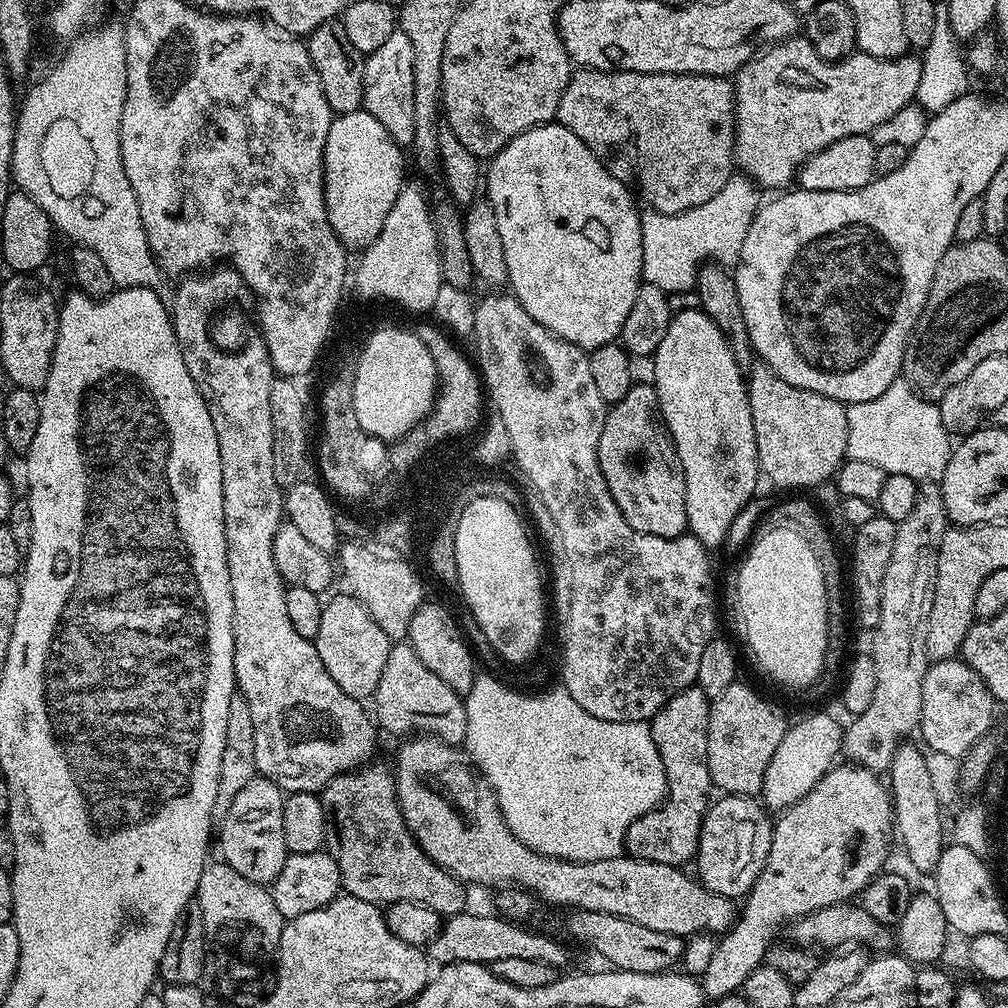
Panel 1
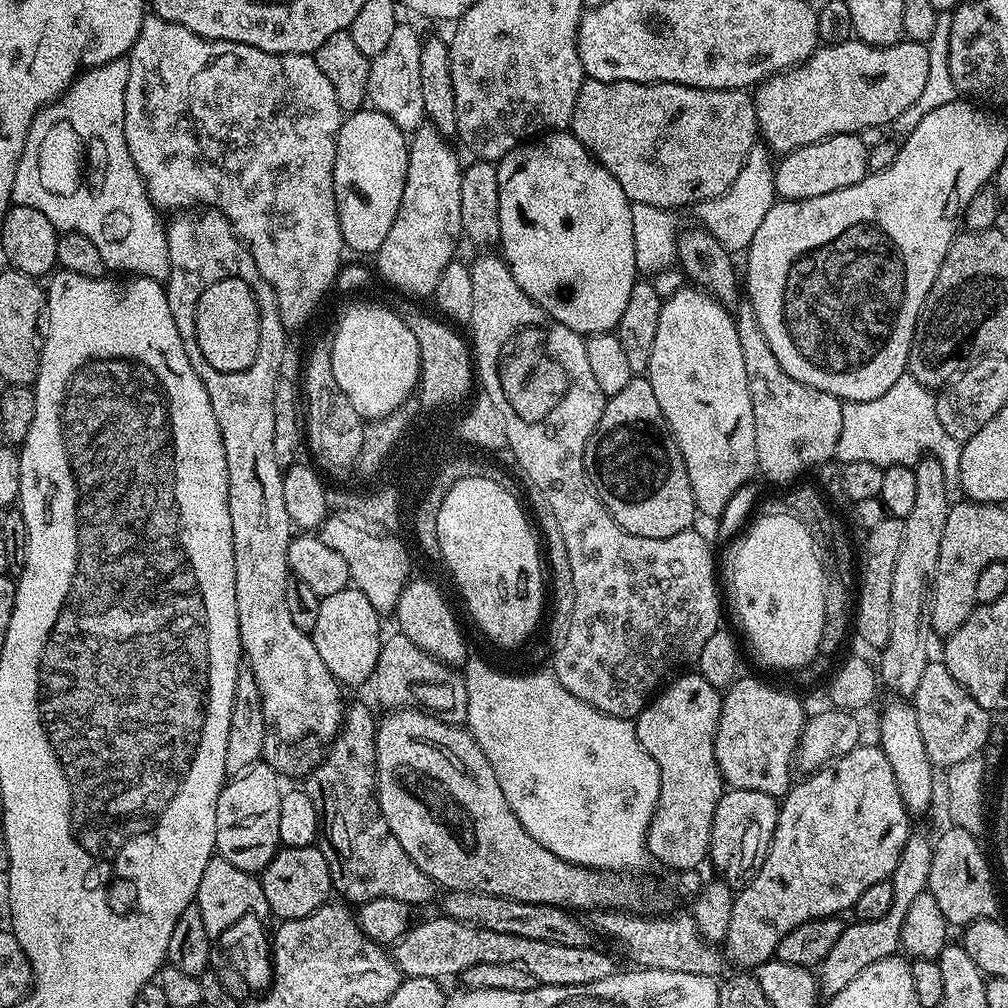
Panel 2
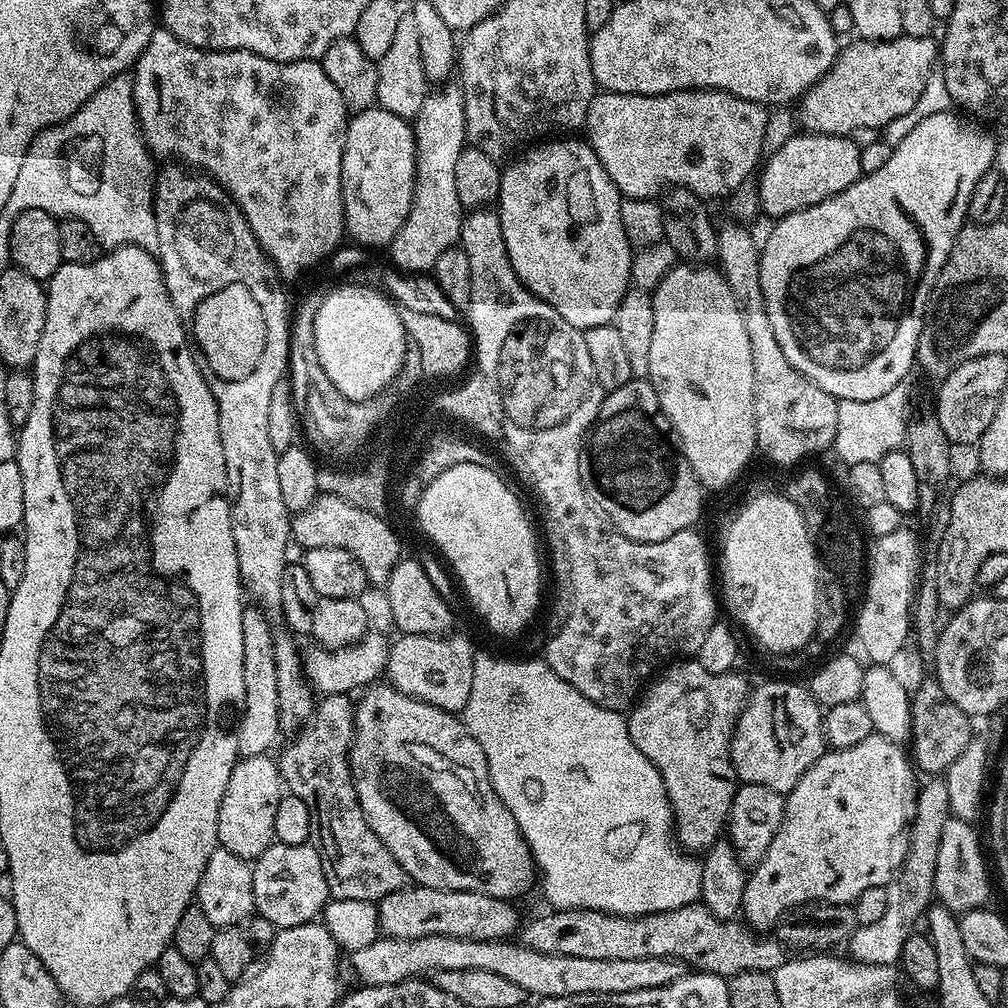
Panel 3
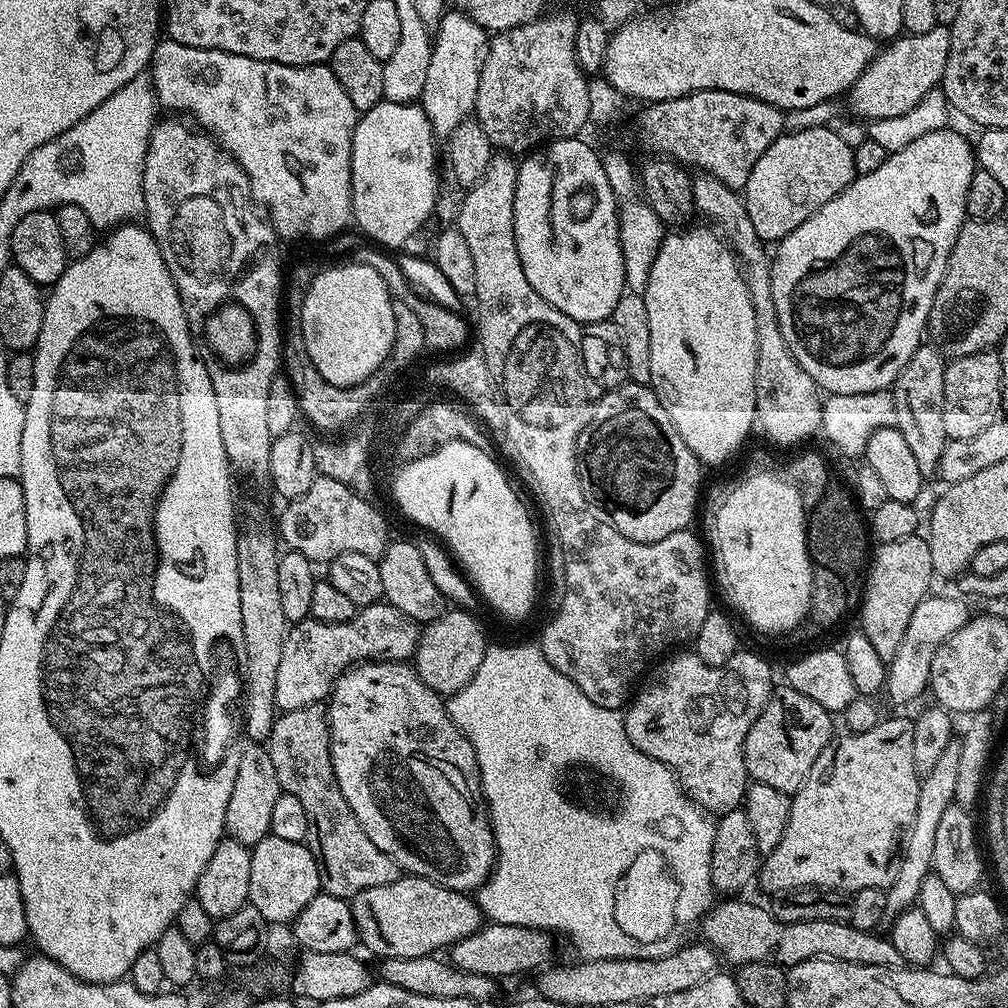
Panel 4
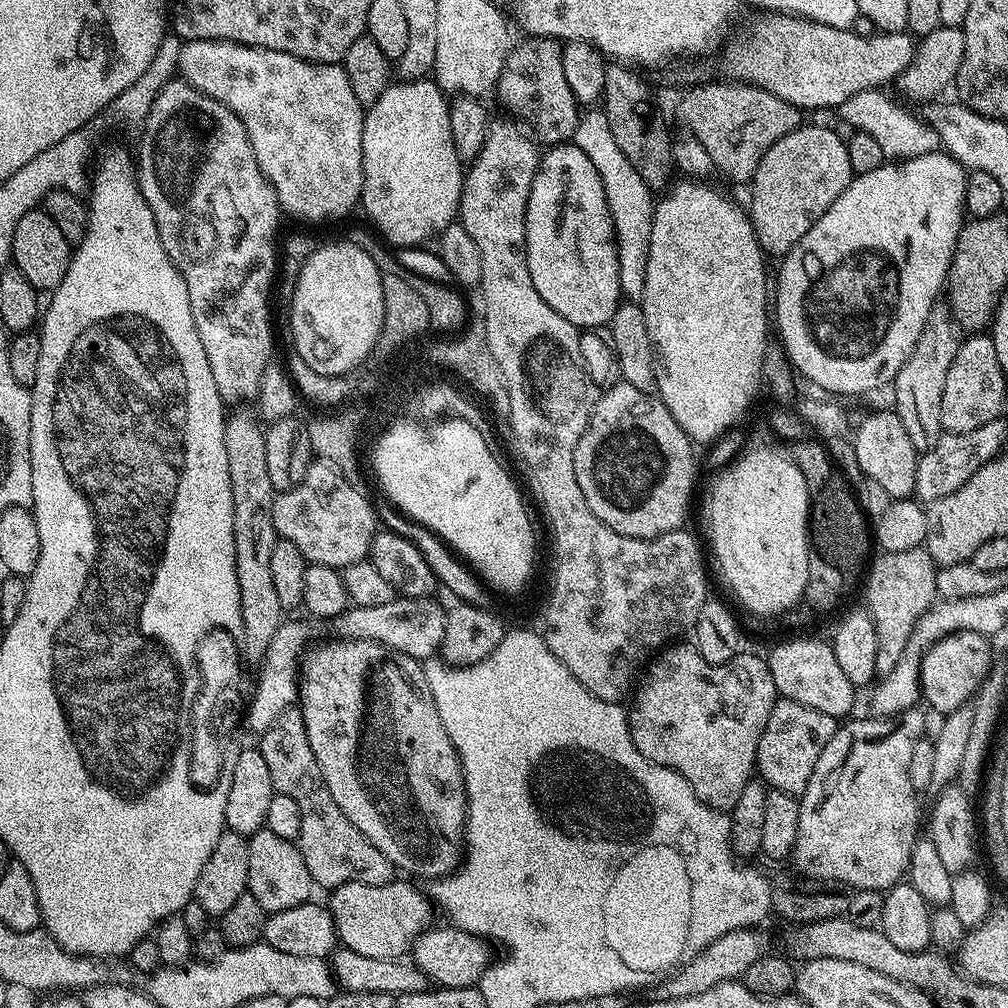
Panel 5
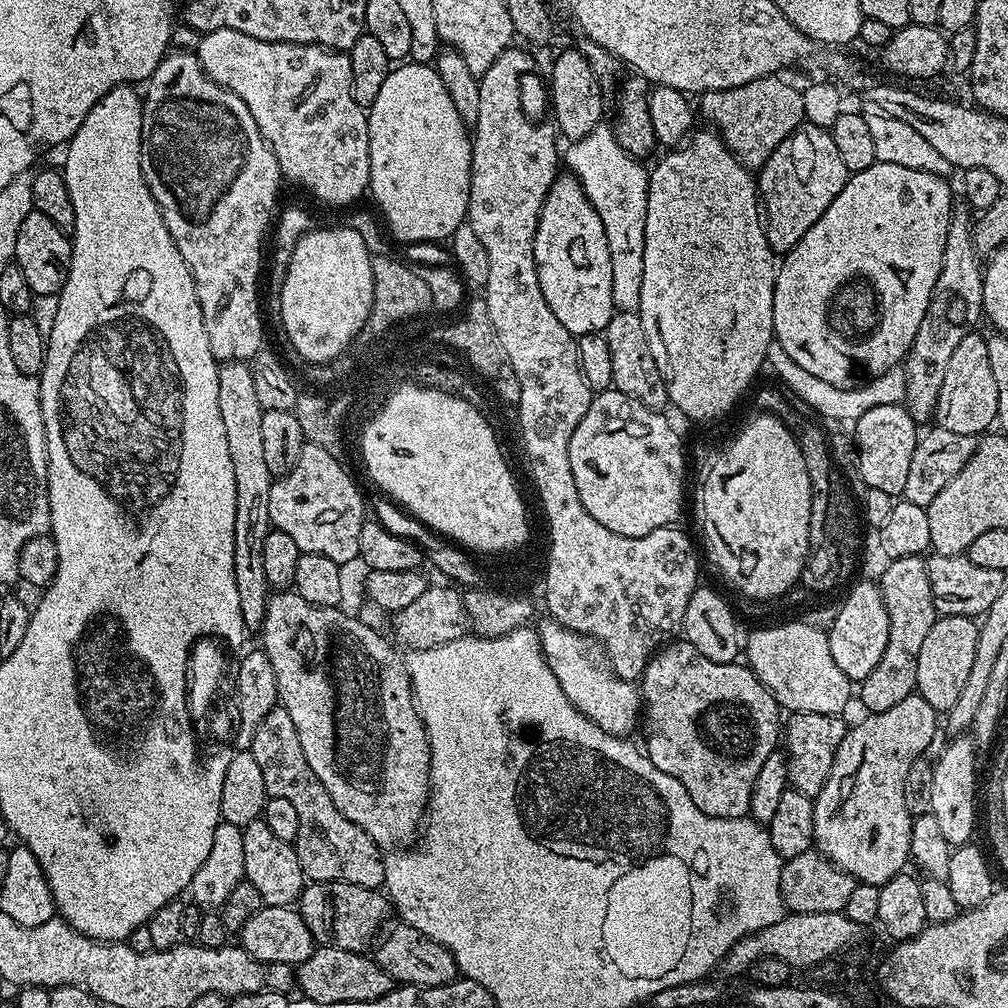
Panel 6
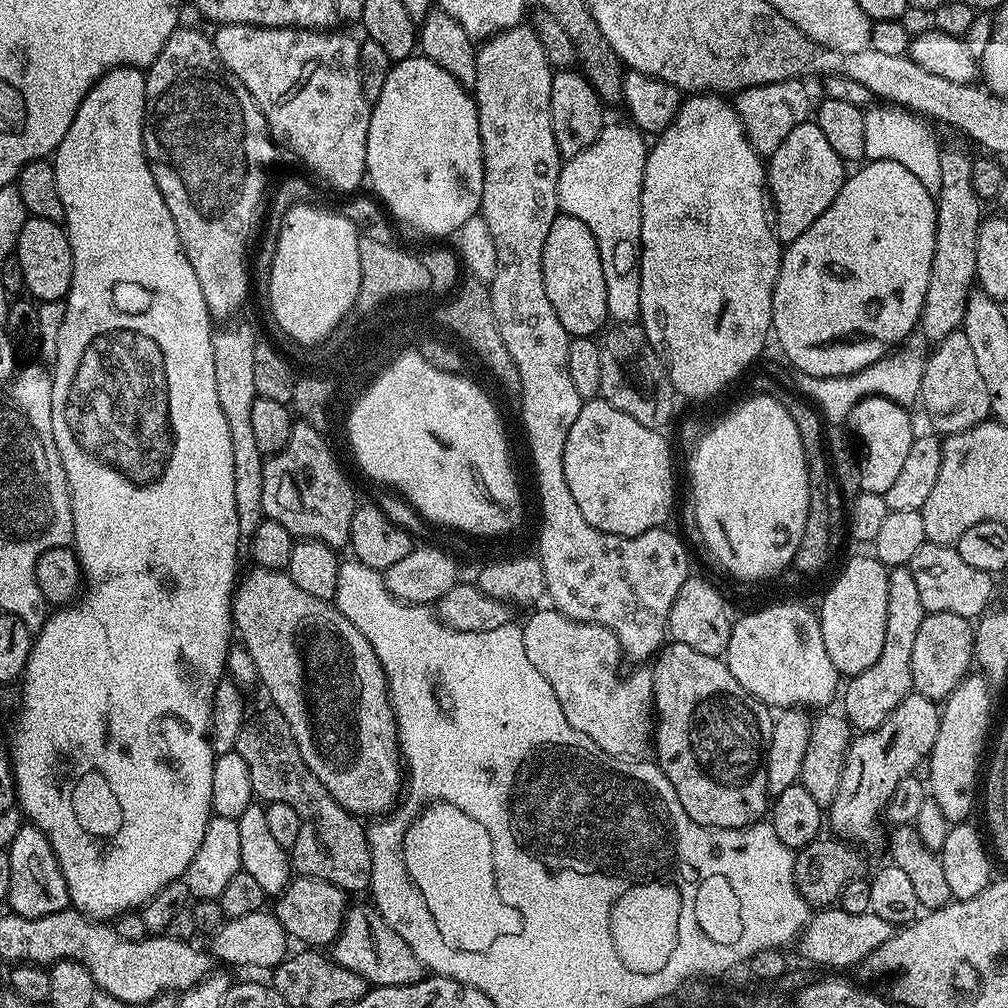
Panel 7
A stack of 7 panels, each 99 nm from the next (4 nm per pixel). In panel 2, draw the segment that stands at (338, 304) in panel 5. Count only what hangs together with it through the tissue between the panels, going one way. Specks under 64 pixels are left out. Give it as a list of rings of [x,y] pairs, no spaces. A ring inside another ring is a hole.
[[[353,303],[332,337],[334,377],[346,398],[350,398],[350,406],[368,422],[378,421],[402,407],[420,382],[418,342],[408,320],[391,307],[372,303]]]

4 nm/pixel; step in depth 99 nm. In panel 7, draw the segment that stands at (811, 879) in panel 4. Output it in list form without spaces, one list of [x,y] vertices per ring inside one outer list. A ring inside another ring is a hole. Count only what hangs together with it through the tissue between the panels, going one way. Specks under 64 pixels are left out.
[[[913,690],[888,715],[882,726],[861,732],[853,739],[846,754],[842,782],[838,782],[838,794],[826,812],[827,823],[832,823],[837,837],[856,846],[865,846],[879,838],[882,813],[890,794],[898,790],[898,782],[902,782],[902,778],[913,775],[916,767],[919,764],[921,767],[932,754],[934,738],[938,738],[940,714],[937,701]]]

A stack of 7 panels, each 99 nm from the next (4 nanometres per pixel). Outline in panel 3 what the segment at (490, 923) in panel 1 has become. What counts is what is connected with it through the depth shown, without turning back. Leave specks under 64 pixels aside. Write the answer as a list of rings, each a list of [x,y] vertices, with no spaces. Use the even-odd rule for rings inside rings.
[[[427,936],[403,940],[402,938],[378,938],[370,946],[362,946],[362,950],[350,953],[352,968],[360,979],[361,985],[386,986],[397,984],[403,980],[424,978],[429,974],[446,970],[490,970],[490,974],[502,974],[502,978],[522,986],[529,997],[573,996],[574,994],[626,994],[630,990],[648,990],[674,982],[685,975],[685,965],[679,960],[670,958],[574,958],[566,954],[542,954],[538,950],[530,950],[526,945],[507,940],[467,940],[466,938],[450,938],[449,936]]]

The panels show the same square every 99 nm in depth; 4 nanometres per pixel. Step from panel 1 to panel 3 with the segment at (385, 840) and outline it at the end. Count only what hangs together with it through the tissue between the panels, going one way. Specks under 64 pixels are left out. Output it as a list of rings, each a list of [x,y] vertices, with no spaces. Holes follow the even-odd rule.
[[[339,692],[324,696],[315,705],[312,717],[278,756],[284,788],[293,796],[301,796],[312,812],[312,826],[318,833],[322,871],[326,874],[328,895],[333,900],[358,898],[378,902],[386,894],[409,883],[406,870],[386,850],[382,838],[374,834],[358,802],[352,781],[348,753],[356,732],[356,704],[351,695]]]

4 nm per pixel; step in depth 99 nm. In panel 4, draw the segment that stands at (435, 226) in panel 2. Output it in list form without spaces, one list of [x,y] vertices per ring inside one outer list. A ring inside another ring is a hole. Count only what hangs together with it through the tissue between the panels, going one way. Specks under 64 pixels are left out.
[[[445,11],[440,26],[432,41],[430,66],[426,66],[426,86],[422,86],[419,105],[430,118],[432,133],[438,138],[447,138],[463,120],[469,119],[476,111],[478,78],[480,67],[488,53],[489,33],[474,22],[467,11]]]

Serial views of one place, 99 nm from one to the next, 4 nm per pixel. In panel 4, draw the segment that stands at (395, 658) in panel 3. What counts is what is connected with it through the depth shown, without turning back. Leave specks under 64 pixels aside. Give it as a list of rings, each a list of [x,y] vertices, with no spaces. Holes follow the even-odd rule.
[[[446,610],[437,620],[423,625],[420,640],[416,644],[414,667],[418,678],[441,698],[451,698],[466,687],[470,678],[478,674],[484,656],[488,653],[490,639],[474,617],[471,611]]]

